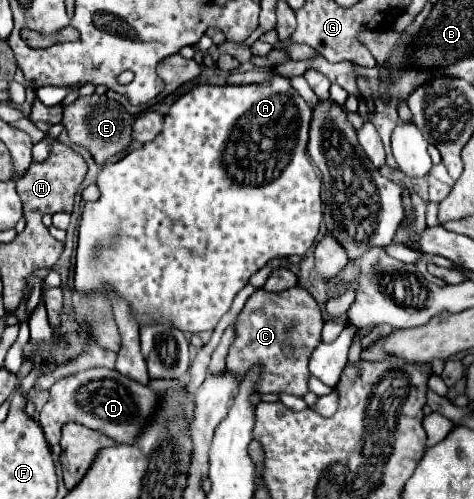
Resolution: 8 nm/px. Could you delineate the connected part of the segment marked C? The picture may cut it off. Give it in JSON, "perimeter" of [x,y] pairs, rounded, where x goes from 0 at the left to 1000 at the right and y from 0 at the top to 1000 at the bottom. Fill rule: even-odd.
{"perimeter":[[[635,571],[589,587],[538,579],[496,643],[496,683],[479,711],[479,739],[508,764],[517,743],[534,731],[551,731],[555,747],[542,768],[546,788],[610,788],[639,796],[652,788],[652,715],[677,687],[681,651],[686,643],[669,603]]]}

